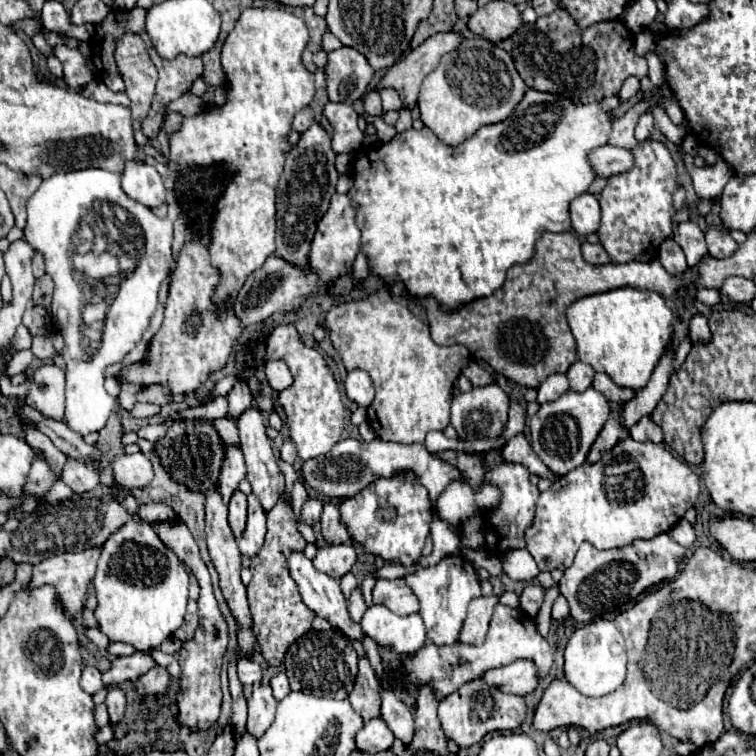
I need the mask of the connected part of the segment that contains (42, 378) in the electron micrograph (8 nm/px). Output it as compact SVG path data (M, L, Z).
M40 365L32 375L32 385L24 401L44 417L64 421L64 387L66 375L60 367Z

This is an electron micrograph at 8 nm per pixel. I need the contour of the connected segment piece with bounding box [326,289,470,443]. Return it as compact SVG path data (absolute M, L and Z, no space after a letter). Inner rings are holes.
M378 289L376 293L334 305L326 313L326 329L330 333L332 345L338 351L346 369L362 369L370 373L376 397L368 407L368 423L382 441L390 443L422 443L426 433L432 429L444 431L450 423L450 393L462 371L470 361L470 351L464 345L440 347L430 339L428 325L420 321L410 309L392 299L388 289Z

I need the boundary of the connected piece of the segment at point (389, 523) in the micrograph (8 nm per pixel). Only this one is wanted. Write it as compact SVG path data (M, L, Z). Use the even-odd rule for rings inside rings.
M406 473L392 479L380 477L356 497L344 499L340 515L352 539L362 543L366 551L380 555L382 559L392 559L400 565L412 565L420 557L434 511L428 501L428 491L412 483L412 475Z

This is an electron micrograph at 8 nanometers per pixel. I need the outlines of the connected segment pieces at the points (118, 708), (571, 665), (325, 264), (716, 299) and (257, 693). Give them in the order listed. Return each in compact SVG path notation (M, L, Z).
M112 687L112 689L108 691L108 697L106 697L104 703L106 703L106 707L108 707L110 723L122 721L124 709L126 709L126 697L124 697L124 691L120 691L118 687Z
M598 619L576 629L564 651L566 679L582 693L590 697L602 697L616 691L626 677L626 647L622 633L612 621Z
M336 193L336 197L332 197L330 209L324 213L324 217L318 223L312 249L308 255L308 265L312 265L316 273L320 273L320 281L324 283L340 277L340 273L344 273L344 269L348 269L348 265L354 263L354 257L360 251L360 229L356 225L356 213L358 213L358 203L348 195Z
M700 289L698 295L696 295L698 301L706 303L706 305L718 305L720 303L720 295L718 295L718 289Z
M268 683L258 685L252 691L252 697L248 699L248 721L246 721L246 733L254 739L260 739L266 729L274 721L278 701L272 697L272 689Z

